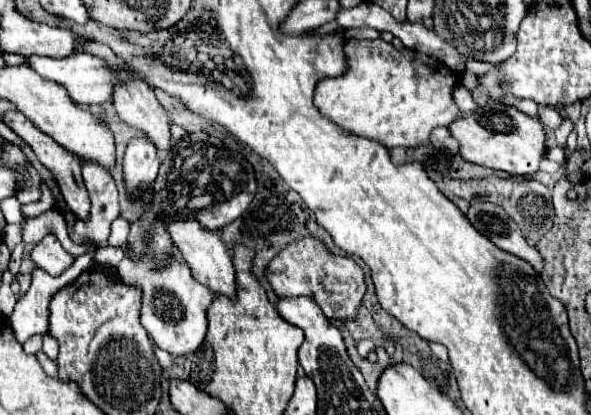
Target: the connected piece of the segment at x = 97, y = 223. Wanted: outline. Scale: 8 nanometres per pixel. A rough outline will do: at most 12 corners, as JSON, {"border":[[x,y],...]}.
{"border":[[99,165],[81,171],[91,197],[87,219],[75,217],[77,245],[107,241],[121,213],[113,177]]}

